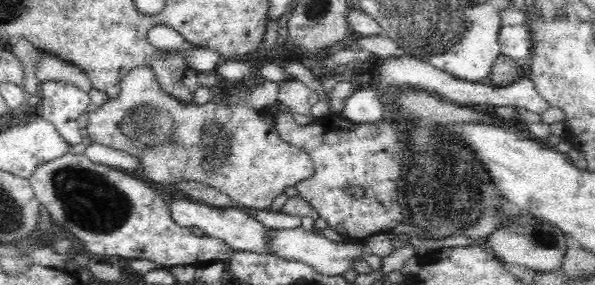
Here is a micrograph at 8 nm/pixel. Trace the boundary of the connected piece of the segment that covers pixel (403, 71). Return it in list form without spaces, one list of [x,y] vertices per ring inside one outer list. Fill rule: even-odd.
[[[387,57],[383,63],[378,66],[379,82],[387,90],[389,86],[419,86],[424,87],[427,91],[434,91],[453,103],[460,103],[461,106],[478,106],[478,107],[520,107],[525,111],[531,111],[538,115],[545,114],[550,105],[548,100],[543,99],[535,89],[532,79],[527,75],[521,77],[519,81],[506,86],[492,86],[490,83],[469,82],[453,77],[446,71],[441,71],[431,64],[418,60],[413,57]]]

